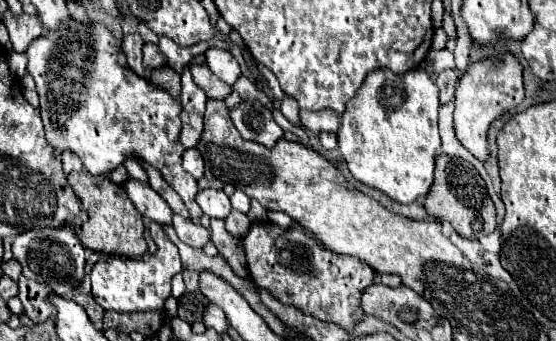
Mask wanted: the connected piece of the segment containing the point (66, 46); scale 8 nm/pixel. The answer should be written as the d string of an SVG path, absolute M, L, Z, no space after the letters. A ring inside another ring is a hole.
M71 19L69 23L61 25L57 31L45 29L39 39L35 39L29 49L25 51L29 65L27 71L33 75L37 93L39 93L39 111L45 125L47 141L55 147L57 153L71 150L79 155L83 167L93 176L107 175L119 165L125 163L127 157L141 159L143 163L155 167L163 179L177 191L177 195L183 199L192 220L197 220L202 210L195 201L197 195L197 181L183 169L183 145L179 143L181 135L181 103L167 95L167 91L161 91L161 87L155 87L151 81L139 77L135 71L129 71L129 65L125 61L125 53L121 49L121 41L115 39L115 35L95 19L89 19L89 25L77 23Z

